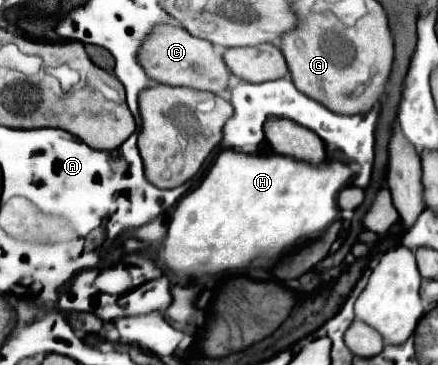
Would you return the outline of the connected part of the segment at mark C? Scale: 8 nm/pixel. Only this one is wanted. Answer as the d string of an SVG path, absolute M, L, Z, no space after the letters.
M156 25L156 29L152 31L152 37L148 37L148 41L144 41L144 49L140 49L140 63L144 63L146 73L158 83L192 87L192 89L210 91L216 95L218 93L224 95L228 91L228 81L232 77L232 73L224 65L222 53L218 59L218 51L210 41L192 37L180 25Z

